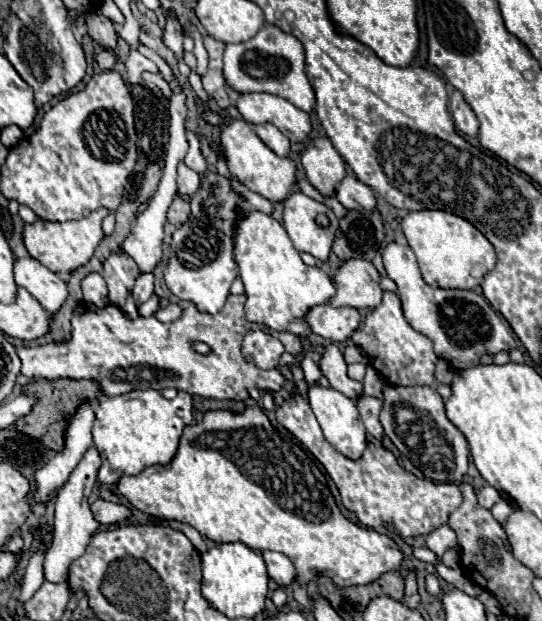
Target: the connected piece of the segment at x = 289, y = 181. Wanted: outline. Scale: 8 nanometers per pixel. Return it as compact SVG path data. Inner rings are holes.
M210 110L204 112L204 120L212 126L224 124L220 142L226 148L226 162L232 178L236 178L242 186L246 186L250 192L256 192L264 198L268 198L272 204L284 202L288 194L298 190L298 176L296 176L296 162L292 158L276 156L260 138L258 134L244 122L244 120L232 120L224 114L214 114Z

